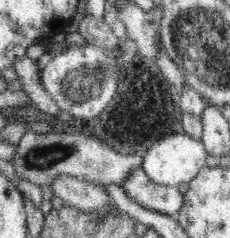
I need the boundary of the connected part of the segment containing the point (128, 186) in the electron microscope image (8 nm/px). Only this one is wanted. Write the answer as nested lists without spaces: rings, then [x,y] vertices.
[[[142,169],[133,170],[133,173],[120,183],[125,194],[141,206],[176,217],[184,203],[184,197],[177,186],[159,186],[144,173]]]

